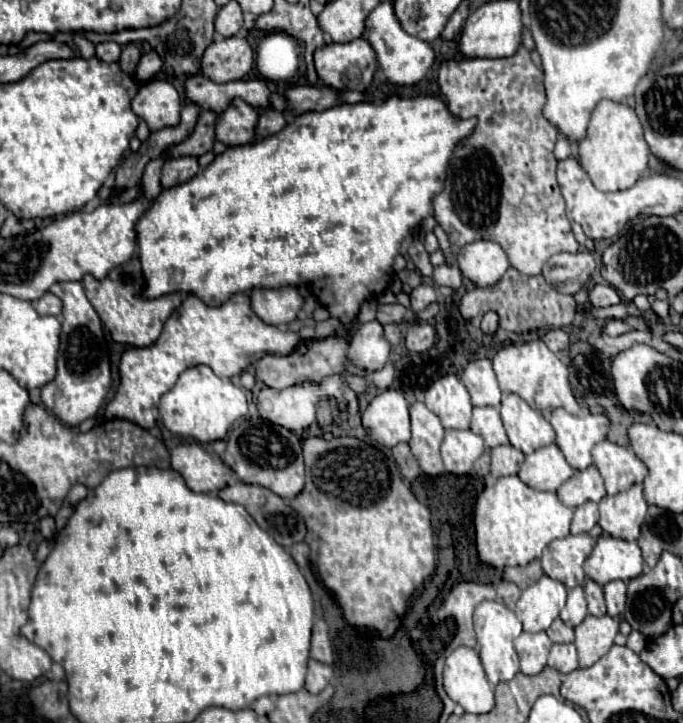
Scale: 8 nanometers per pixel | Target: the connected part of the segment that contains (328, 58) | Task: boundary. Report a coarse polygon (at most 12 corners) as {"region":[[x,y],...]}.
{"region":[[366,39],[314,51],[318,77],[336,91],[364,91],[376,71]]}

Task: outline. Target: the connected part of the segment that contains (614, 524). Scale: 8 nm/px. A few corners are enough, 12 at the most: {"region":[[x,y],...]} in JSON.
{"region":[[642,485],[600,503],[598,525],[634,541],[646,517]]}

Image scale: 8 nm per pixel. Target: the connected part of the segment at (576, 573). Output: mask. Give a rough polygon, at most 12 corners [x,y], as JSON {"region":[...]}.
{"region":[[588,533],[552,541],[542,557],[548,577],[582,585]]}

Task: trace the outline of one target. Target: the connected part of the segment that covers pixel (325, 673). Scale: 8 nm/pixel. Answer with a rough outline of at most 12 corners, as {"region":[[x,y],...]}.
{"region":[[308,661],[306,689],[320,693],[332,679],[332,667]]}

